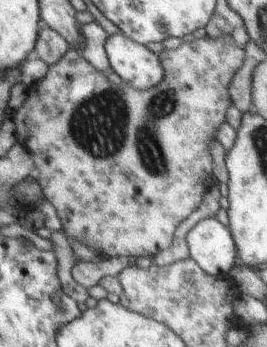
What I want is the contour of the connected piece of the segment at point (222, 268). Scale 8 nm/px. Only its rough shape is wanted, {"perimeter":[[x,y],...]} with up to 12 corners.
{"perimeter":[[214,217],[189,228],[189,258],[209,275],[236,264],[234,239]]}

